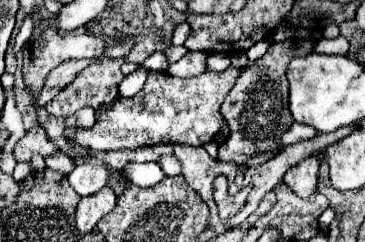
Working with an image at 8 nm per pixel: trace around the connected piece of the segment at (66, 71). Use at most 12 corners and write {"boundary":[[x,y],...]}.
{"boundary":[[67,60],[47,76],[37,104],[45,106],[91,60]]}

